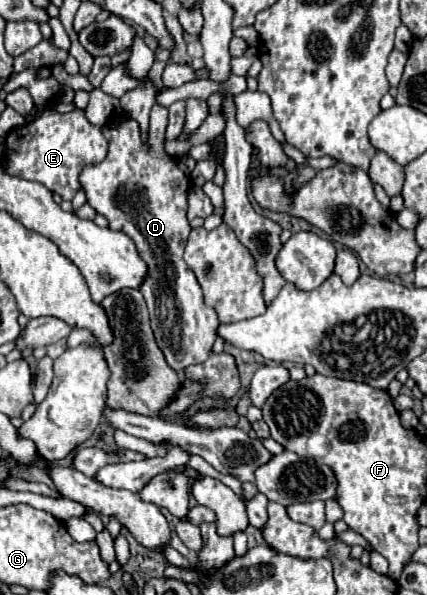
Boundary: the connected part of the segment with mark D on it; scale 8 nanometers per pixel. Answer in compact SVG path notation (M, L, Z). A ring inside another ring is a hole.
M157 104L151 110L149 146L141 142L139 124L133 118L123 116L103 126L103 134L109 140L109 154L99 166L83 168L81 186L87 194L87 202L109 220L109 228L121 230L135 240L149 268L147 282L143 282L139 290L149 308L151 328L167 364L183 372L183 368L207 360L217 338L219 318L215 310L203 302L201 286L193 270L183 262L183 248L191 232L187 220L187 190L191 178L187 178L177 168L177 162L163 152L165 128L167 108Z

